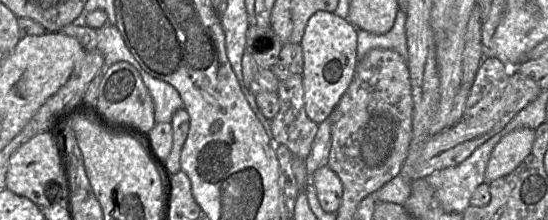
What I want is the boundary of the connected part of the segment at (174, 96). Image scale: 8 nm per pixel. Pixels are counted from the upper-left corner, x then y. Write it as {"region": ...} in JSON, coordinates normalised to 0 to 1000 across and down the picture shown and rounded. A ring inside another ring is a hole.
{"region":[[[246,309],[270,400],[279,473],[283,559],[310,559],[316,518],[336,486],[327,418],[308,377],[281,355],[261,309]]]}

